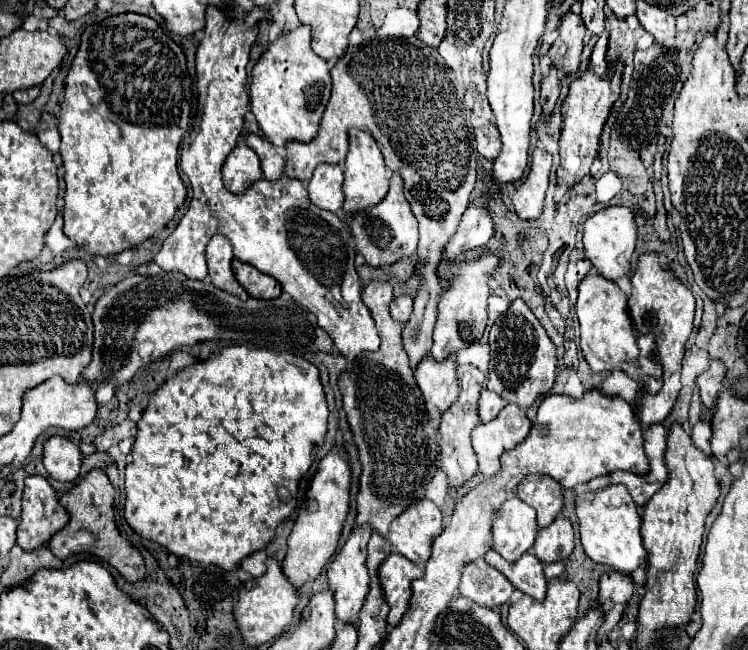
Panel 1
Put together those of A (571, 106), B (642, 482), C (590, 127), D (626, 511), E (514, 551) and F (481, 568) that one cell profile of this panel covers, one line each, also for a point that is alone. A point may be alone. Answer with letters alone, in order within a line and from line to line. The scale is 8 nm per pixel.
A C
B
D
E
F

